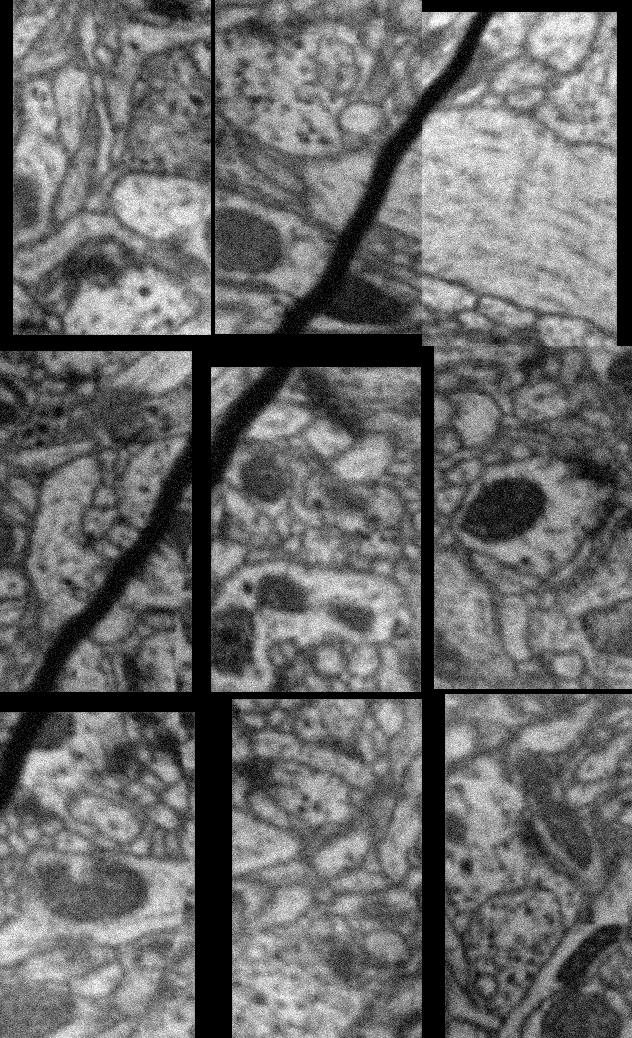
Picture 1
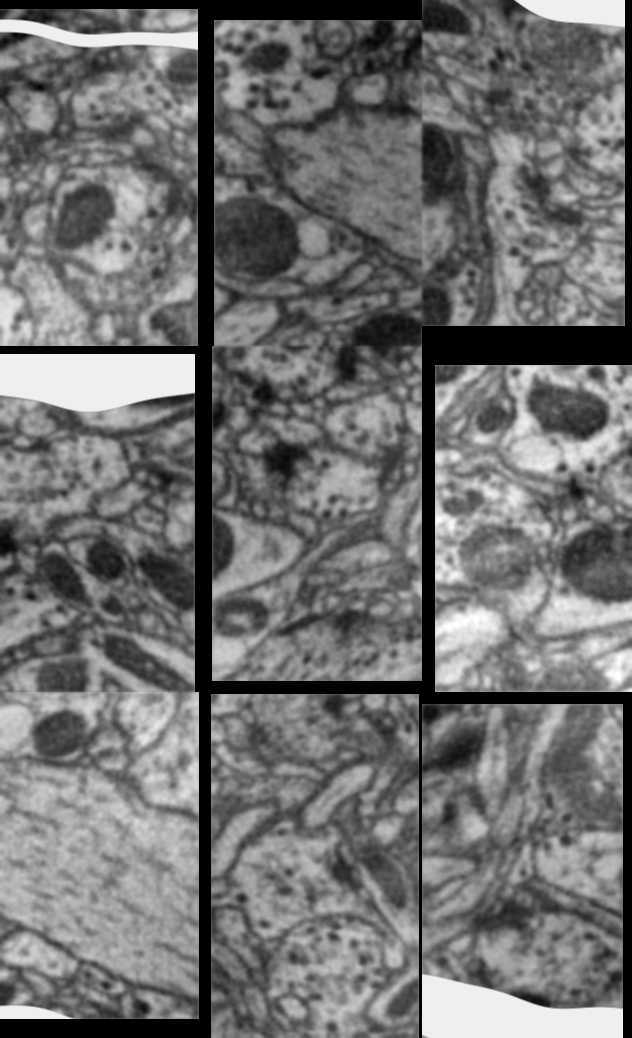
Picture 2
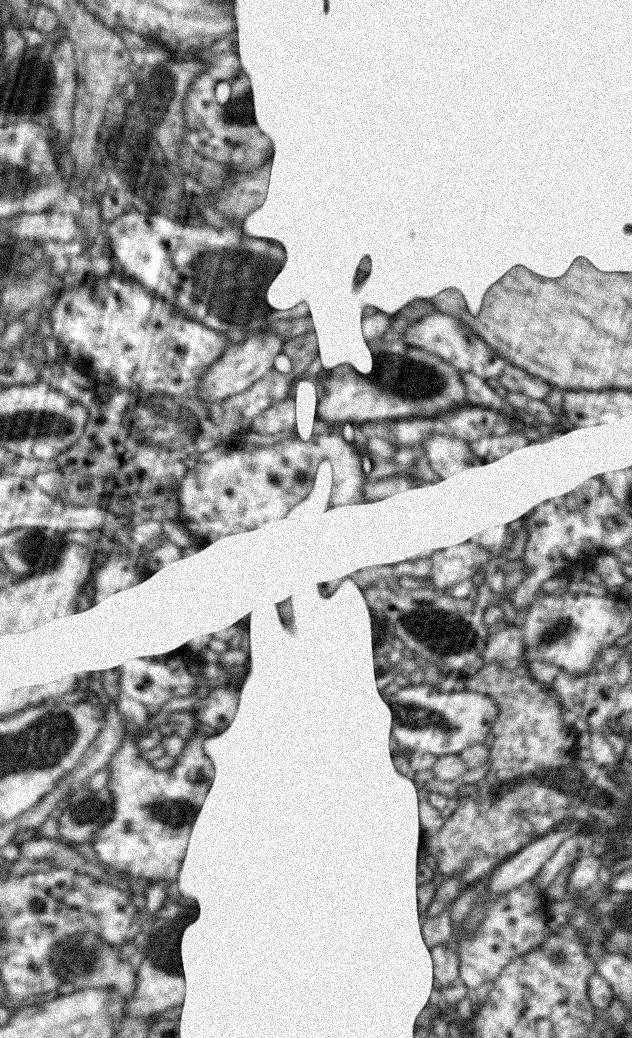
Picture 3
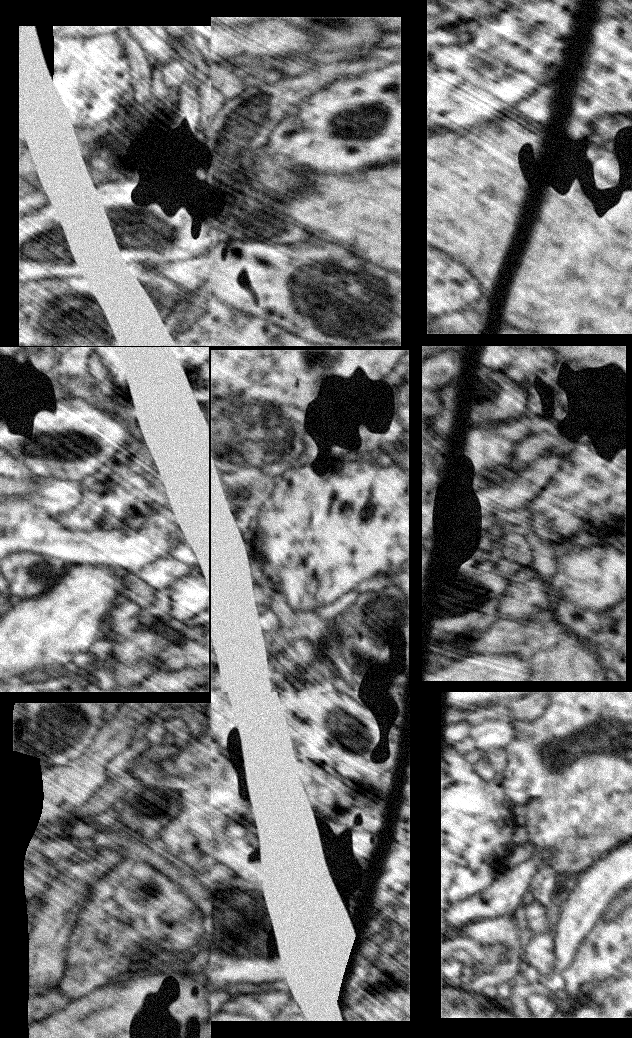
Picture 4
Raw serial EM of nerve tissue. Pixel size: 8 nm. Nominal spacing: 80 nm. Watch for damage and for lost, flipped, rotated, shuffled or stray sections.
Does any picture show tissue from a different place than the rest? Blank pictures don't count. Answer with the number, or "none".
none

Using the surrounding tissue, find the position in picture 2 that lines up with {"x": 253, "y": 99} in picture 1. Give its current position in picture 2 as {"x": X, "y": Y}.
{"x": 254, "y": 78}

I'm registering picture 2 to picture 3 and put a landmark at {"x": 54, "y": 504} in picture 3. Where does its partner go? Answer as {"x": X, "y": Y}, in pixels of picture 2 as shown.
{"x": 453, "y": 107}

